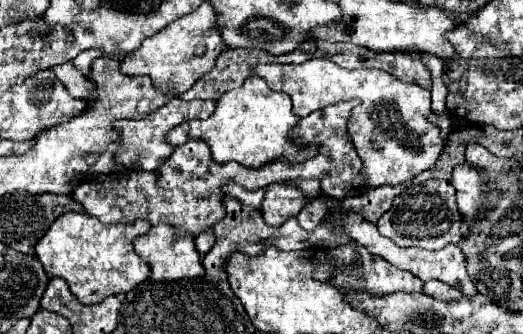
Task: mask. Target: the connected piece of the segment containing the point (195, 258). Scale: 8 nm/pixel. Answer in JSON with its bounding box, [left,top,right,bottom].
[134,226,204,282]

